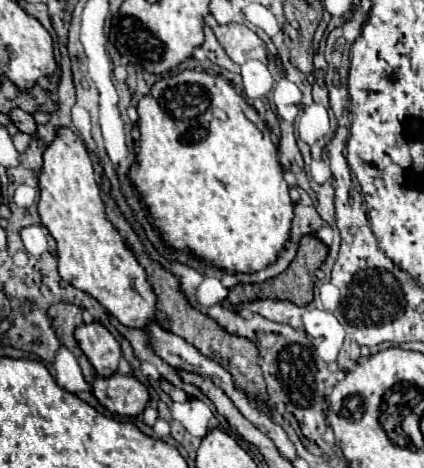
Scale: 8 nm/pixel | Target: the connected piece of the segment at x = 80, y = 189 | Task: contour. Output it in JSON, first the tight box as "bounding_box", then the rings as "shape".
{"bounding_box":[38,128,156,328],"shape":[[[58,128],[52,144],[44,150],[44,166],[38,176],[40,186],[40,200],[38,200],[38,214],[42,224],[54,236],[58,246],[58,270],[60,276],[76,286],[78,290],[96,298],[120,324],[132,328],[146,328],[146,322],[154,316],[154,302],[156,296],[146,280],[144,268],[136,262],[134,254],[126,248],[122,236],[114,230],[114,226],[104,216],[104,204],[100,198],[100,188],[96,184],[94,162],[84,140],[72,132],[70,128]]]}

